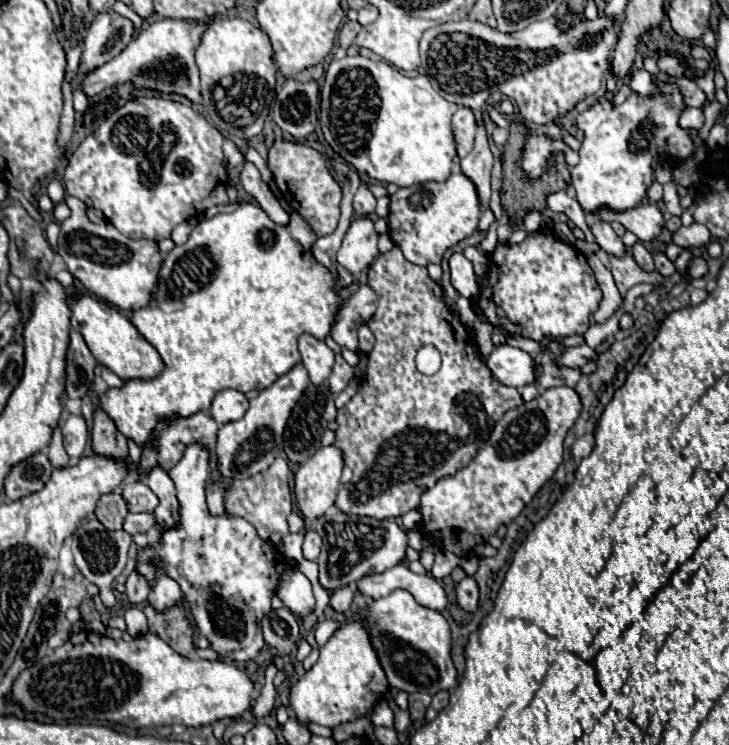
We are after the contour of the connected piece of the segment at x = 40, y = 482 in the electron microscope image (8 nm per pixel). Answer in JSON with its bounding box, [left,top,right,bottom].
[2,452,52,500]

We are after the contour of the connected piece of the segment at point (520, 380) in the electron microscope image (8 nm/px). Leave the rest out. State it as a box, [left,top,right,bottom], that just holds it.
[486,344,536,388]

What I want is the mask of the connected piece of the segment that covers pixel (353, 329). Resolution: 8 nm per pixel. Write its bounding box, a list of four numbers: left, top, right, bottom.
[332,284,376,352]

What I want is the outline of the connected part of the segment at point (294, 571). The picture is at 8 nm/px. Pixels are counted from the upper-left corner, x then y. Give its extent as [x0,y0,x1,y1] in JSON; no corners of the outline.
[276,566,316,618]

